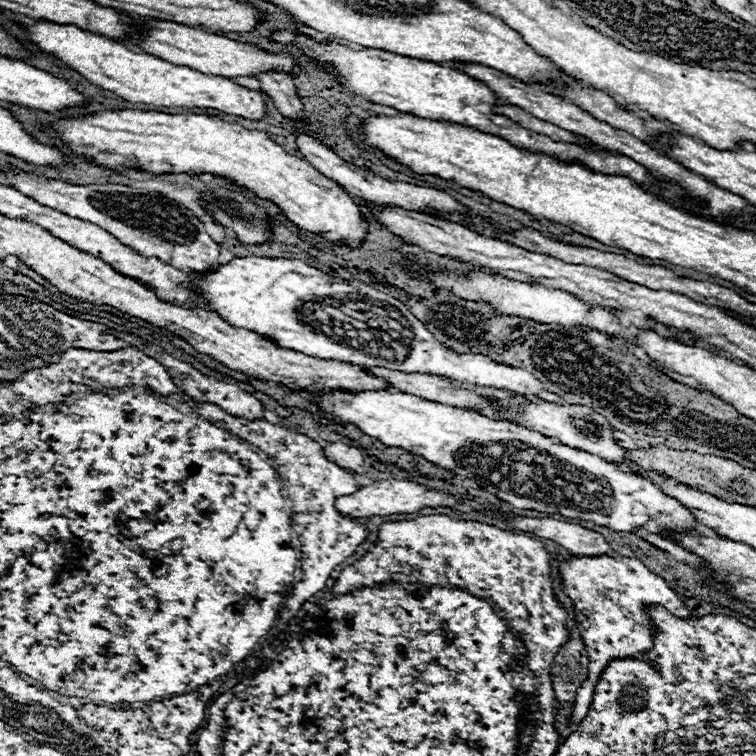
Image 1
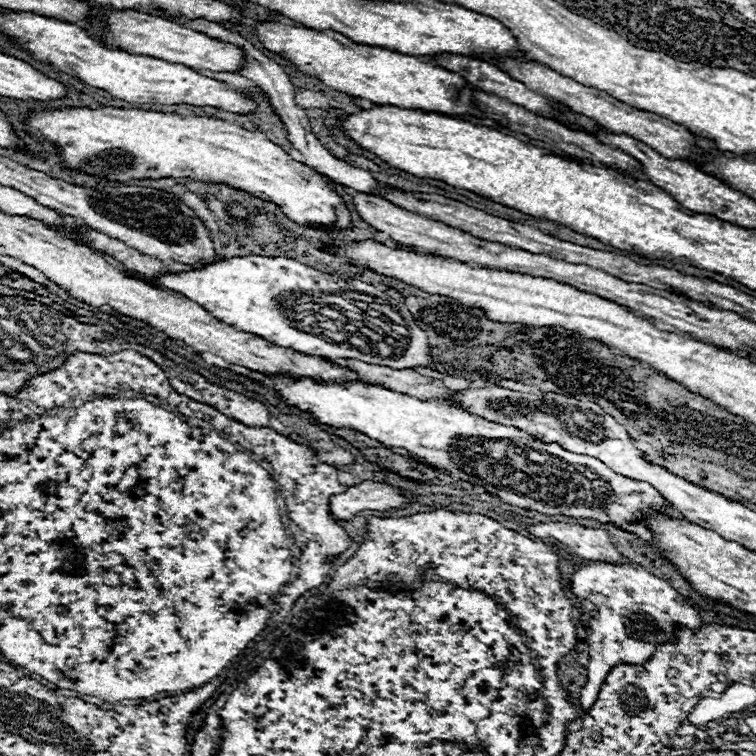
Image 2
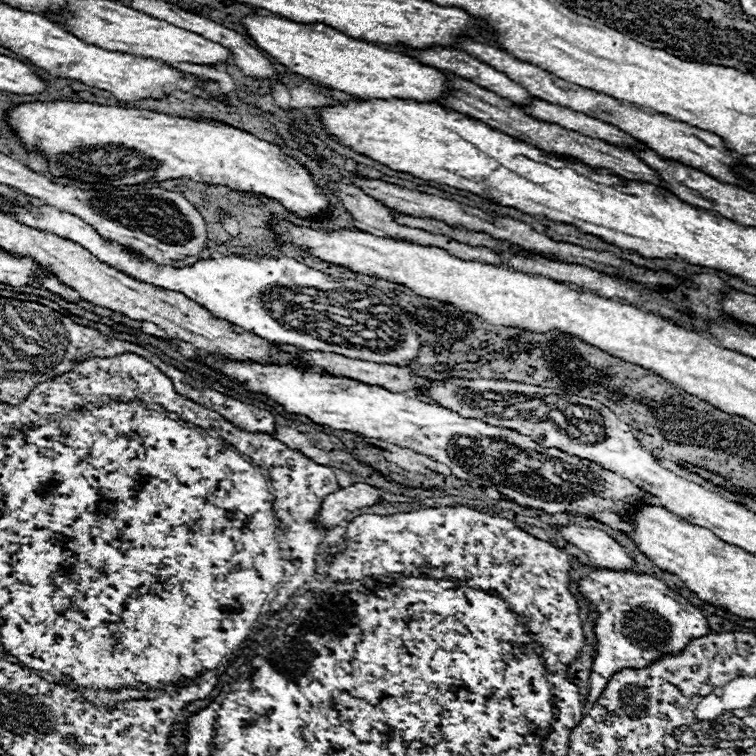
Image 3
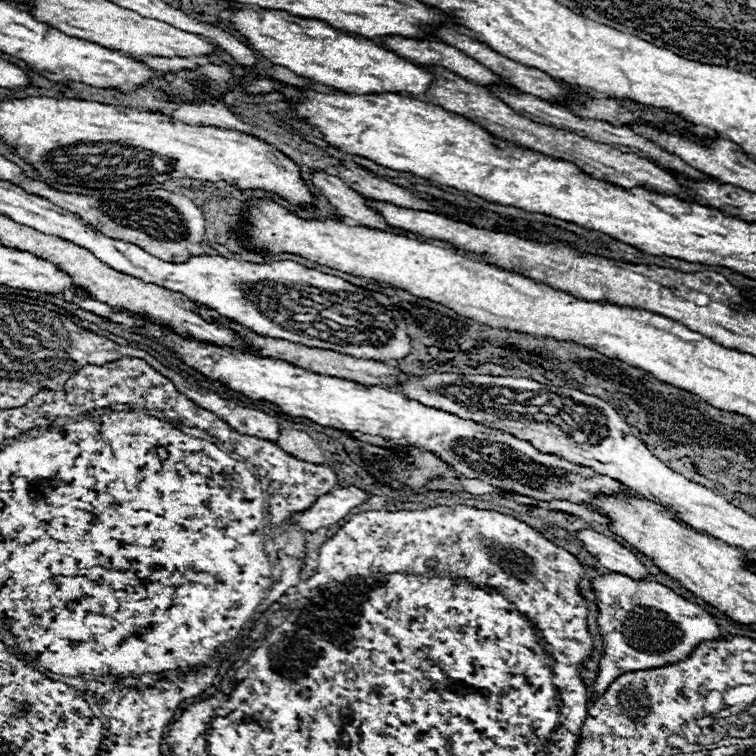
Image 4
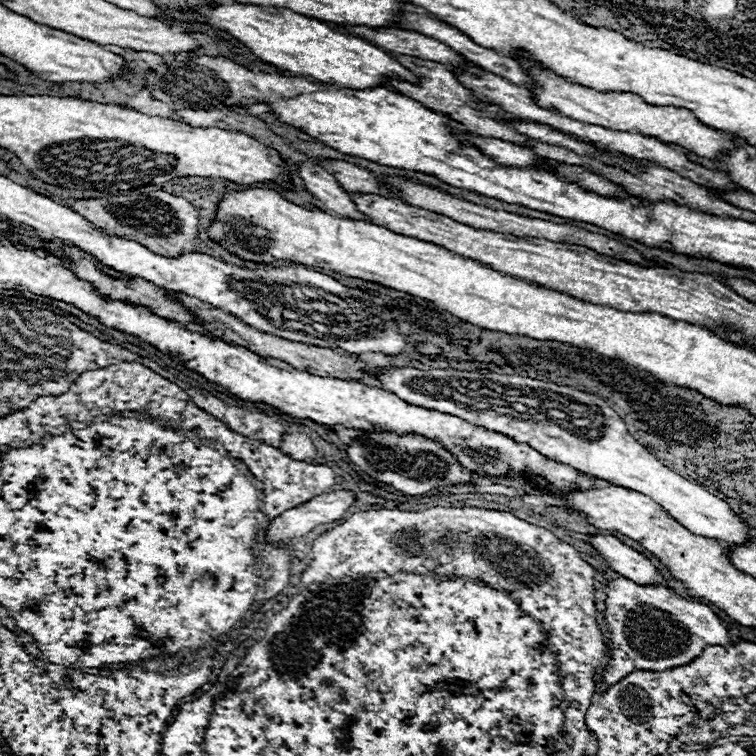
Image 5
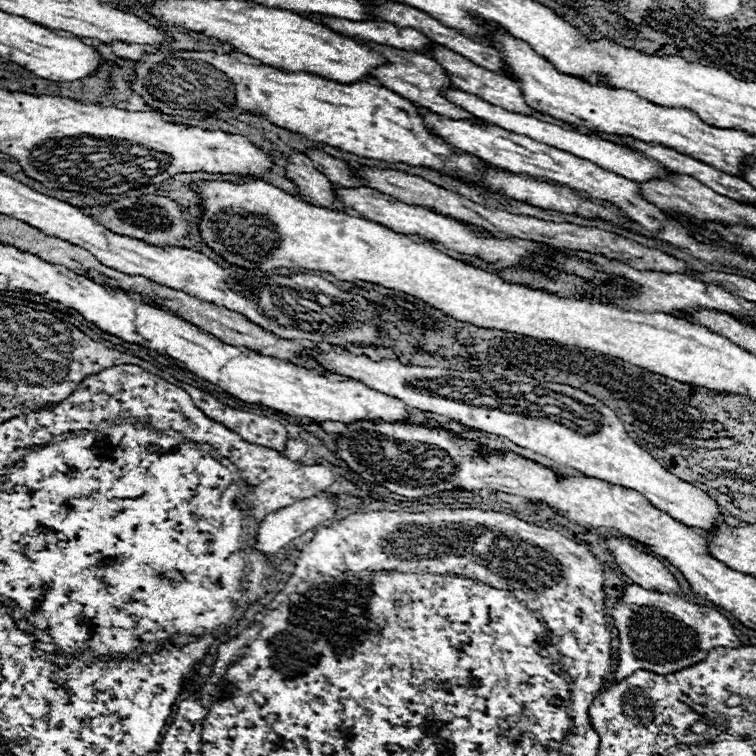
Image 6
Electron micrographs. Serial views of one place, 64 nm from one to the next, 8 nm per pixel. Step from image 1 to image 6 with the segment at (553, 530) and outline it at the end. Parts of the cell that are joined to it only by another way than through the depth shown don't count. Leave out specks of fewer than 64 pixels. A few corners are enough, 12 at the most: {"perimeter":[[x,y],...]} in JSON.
{"perimeter":[[610,536],[618,568],[634,584],[678,594],[678,580],[660,560]]}

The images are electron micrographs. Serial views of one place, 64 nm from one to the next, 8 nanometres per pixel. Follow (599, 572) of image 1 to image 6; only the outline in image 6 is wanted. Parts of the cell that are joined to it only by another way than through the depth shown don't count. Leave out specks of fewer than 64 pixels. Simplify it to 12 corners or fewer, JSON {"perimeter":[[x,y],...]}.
{"perimeter":[[624,586],[614,680],[678,672],[740,648],[730,620]]}

